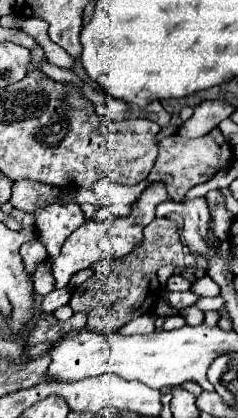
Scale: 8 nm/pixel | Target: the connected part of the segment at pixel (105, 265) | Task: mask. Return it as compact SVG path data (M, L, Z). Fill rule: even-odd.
M153 219L143 229L143 233L143 243L135 247L129 257L97 261L91 267L93 277L89 277L73 291L69 305L75 313L85 311L89 315L87 329L91 329L93 333L113 333L127 321L151 313L153 303L159 299L161 293L157 269L169 263L183 263L183 245L177 225L171 219Z

